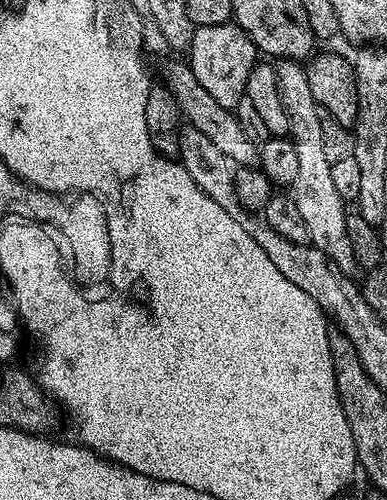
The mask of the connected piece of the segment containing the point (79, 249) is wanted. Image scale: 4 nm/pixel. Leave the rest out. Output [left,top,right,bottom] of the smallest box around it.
[34,191,113,285]

